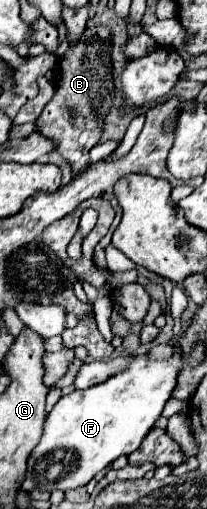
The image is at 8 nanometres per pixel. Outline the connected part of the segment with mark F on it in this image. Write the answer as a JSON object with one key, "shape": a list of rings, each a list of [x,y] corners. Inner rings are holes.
{"shape":[[[179,348],[175,350],[173,358],[169,358],[167,362],[147,362],[145,356],[139,354],[131,360],[131,364],[123,372],[111,376],[107,382],[97,384],[97,386],[87,388],[87,390],[73,390],[71,394],[61,396],[59,402],[53,406],[53,410],[47,414],[43,438],[41,438],[39,446],[29,456],[27,474],[25,474],[25,480],[21,482],[21,488],[25,492],[35,490],[37,486],[39,486],[39,490],[49,490],[49,492],[51,490],[63,490],[63,492],[67,492],[67,490],[85,486],[97,472],[105,470],[113,460],[117,460],[119,456],[127,456],[133,450],[137,450],[141,446],[141,440],[145,438],[145,434],[151,430],[155,420],[161,416],[165,402],[171,398],[181,368],[183,368],[183,352]],[[37,462],[39,462],[39,472],[33,472]],[[55,462],[61,462],[67,468],[69,466],[75,466],[75,468],[73,470],[69,468],[67,474],[63,474],[55,482],[49,482],[47,470]]]}

